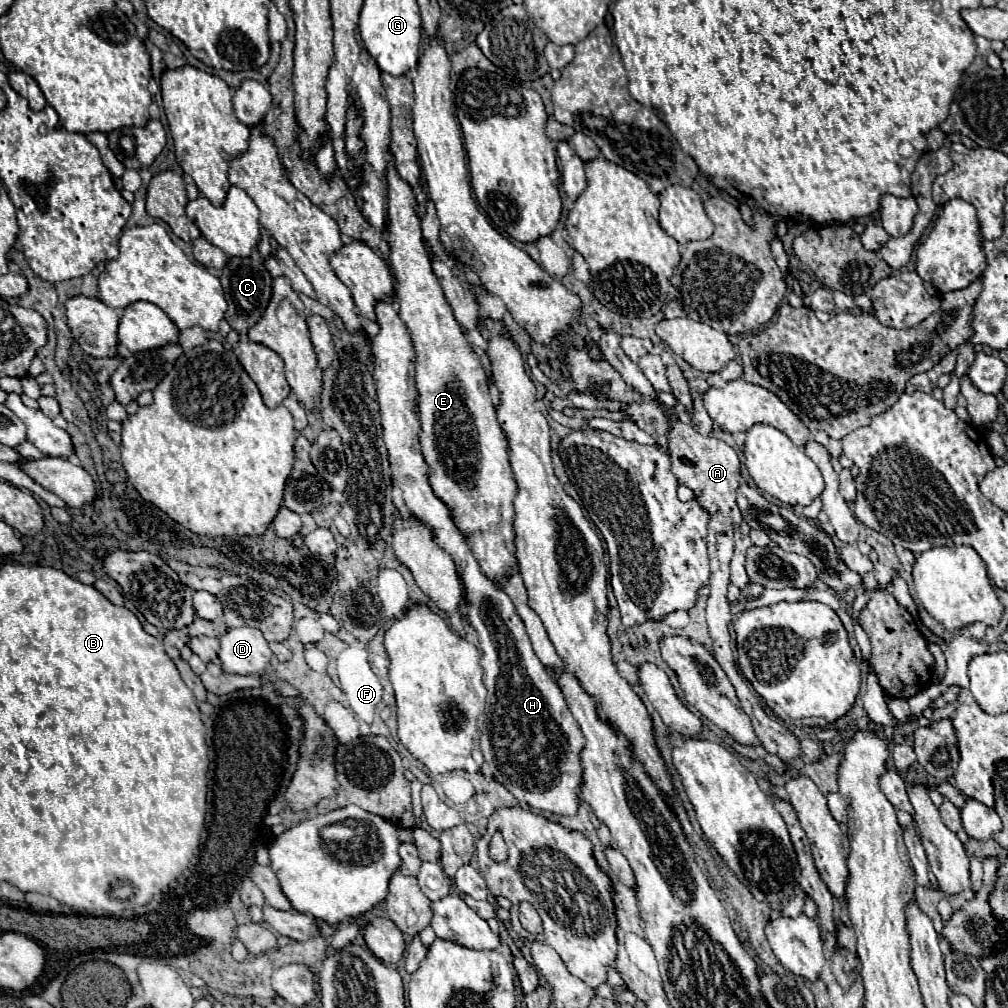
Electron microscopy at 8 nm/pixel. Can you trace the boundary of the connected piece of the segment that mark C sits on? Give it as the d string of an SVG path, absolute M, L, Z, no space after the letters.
M257 255L251 257L231 257L227 265L221 271L221 285L225 291L225 301L227 301L227 313L225 319L229 325L239 331L239 335L247 335L249 327L261 319L269 299L271 299L271 275L265 271L261 259Z

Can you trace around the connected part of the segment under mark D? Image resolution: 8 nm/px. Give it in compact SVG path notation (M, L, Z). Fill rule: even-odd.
M245 625L237 629L227 629L219 637L219 641L219 659L223 669L229 673L261 675L267 669L269 659L273 655L269 643L257 627Z

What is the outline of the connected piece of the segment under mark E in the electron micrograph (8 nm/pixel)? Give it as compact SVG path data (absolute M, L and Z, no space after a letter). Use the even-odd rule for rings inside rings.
M395 165L387 169L389 181L389 247L391 247L391 271L397 281L395 295L401 303L399 317L409 329L411 341L415 345L415 381L419 391L419 417L421 417L421 449L429 465L429 483L435 495L453 511L453 521L459 531L467 537L471 551L481 565L483 573L501 585L503 575L515 565L515 533L513 533L513 499L515 483L507 455L507 437L497 423L495 405L489 395L487 373L481 367L479 357L473 353L465 331L453 317L437 277L433 275L431 261L421 235L421 221L415 215L415 195L413 189L397 175Z

